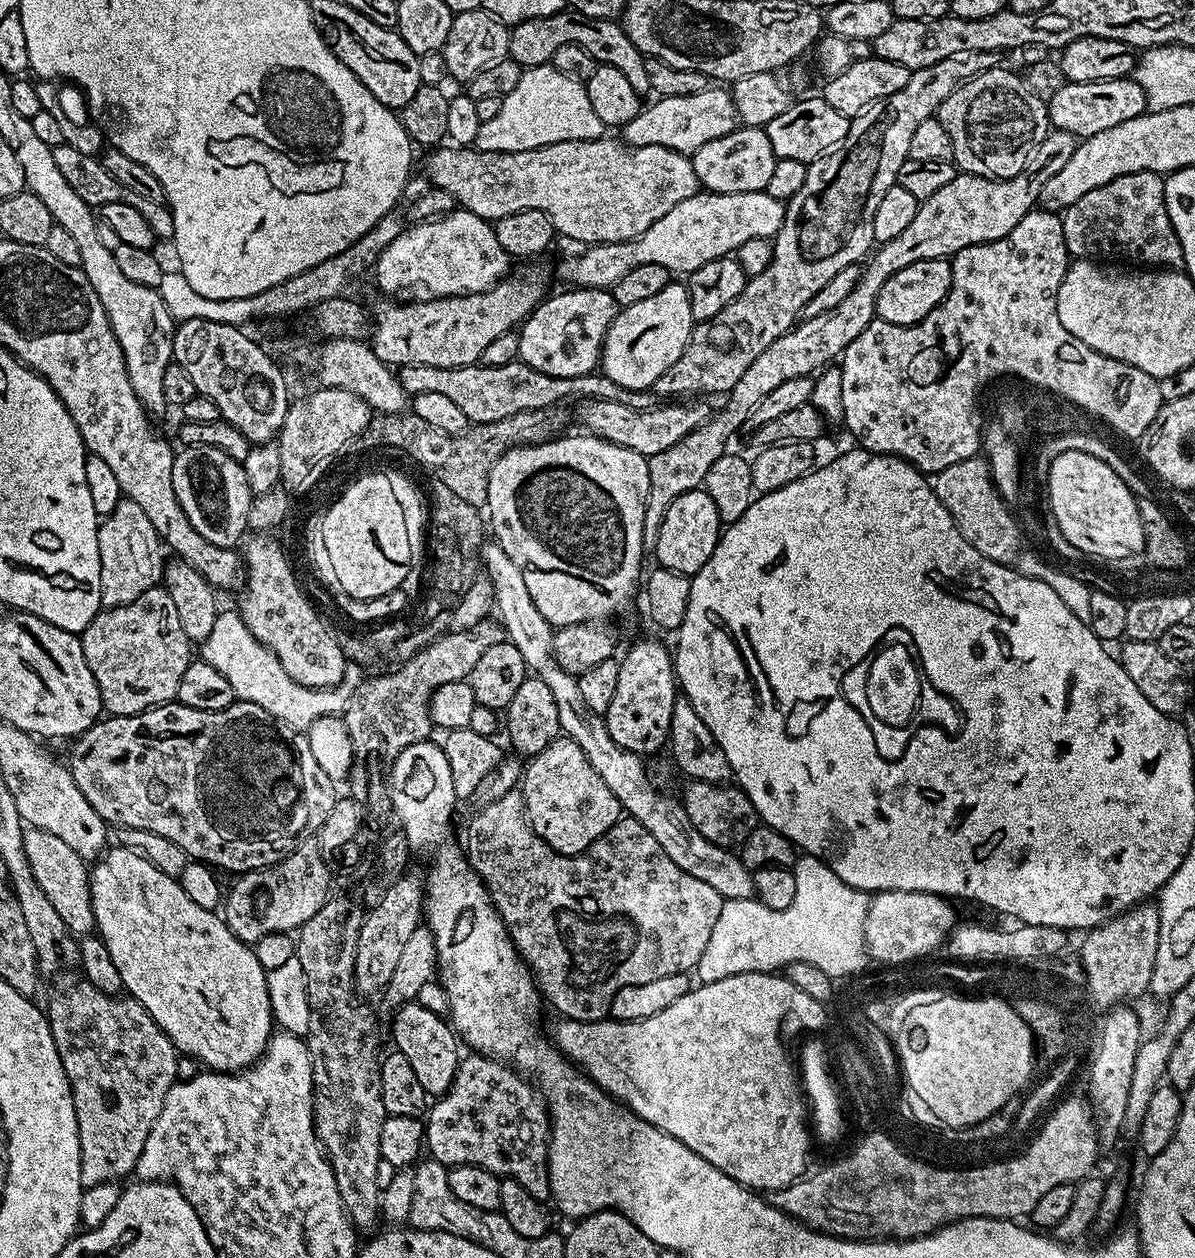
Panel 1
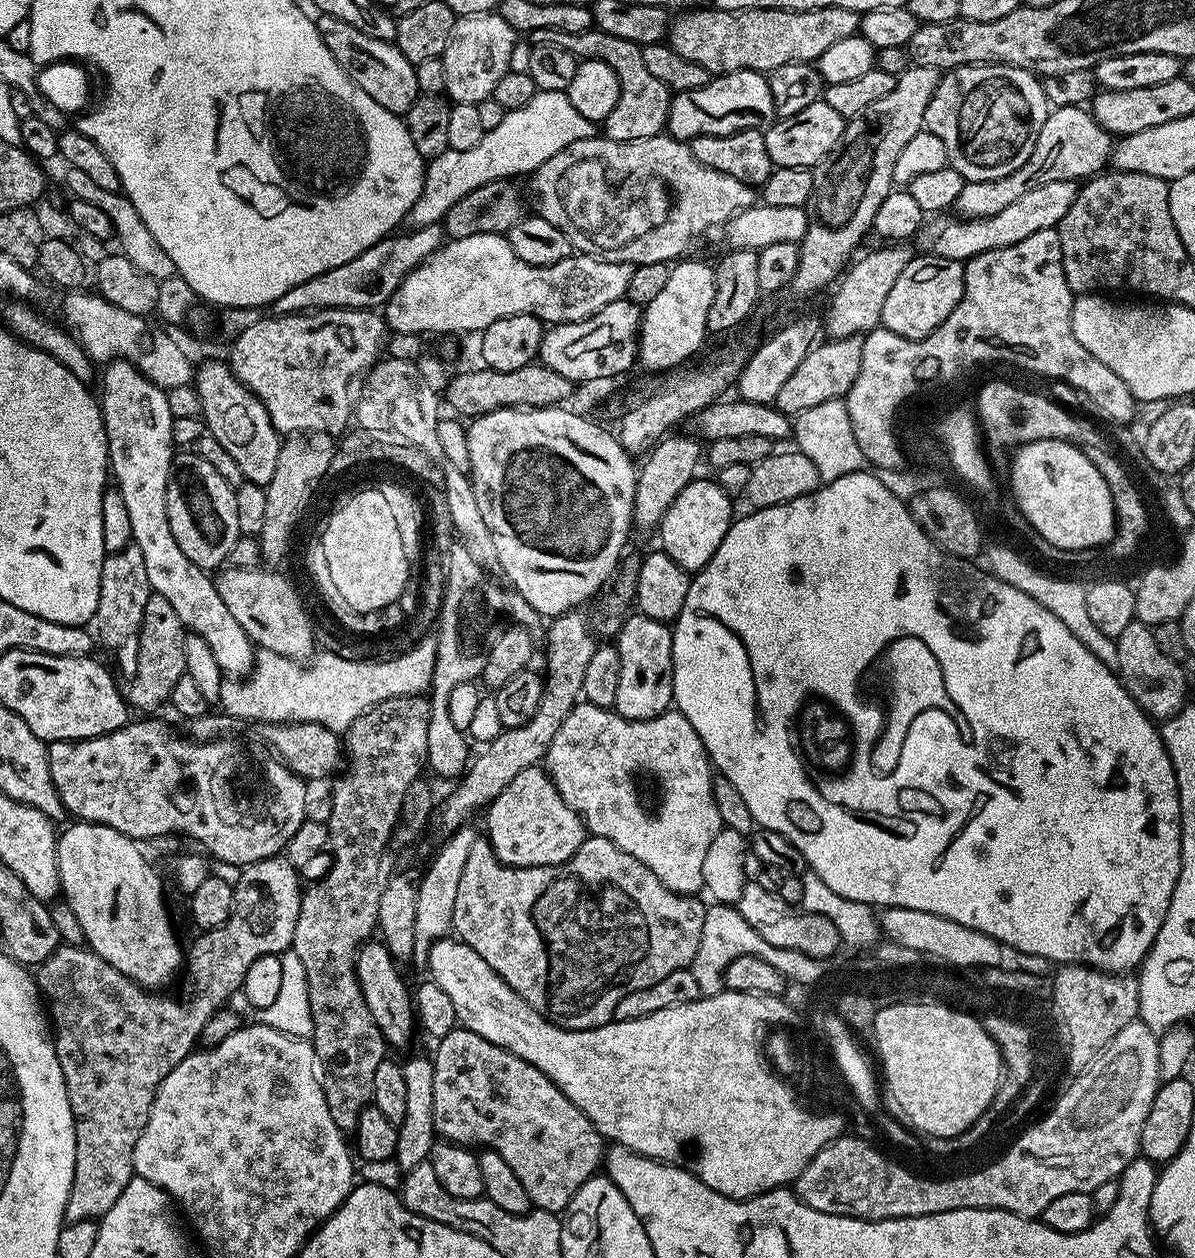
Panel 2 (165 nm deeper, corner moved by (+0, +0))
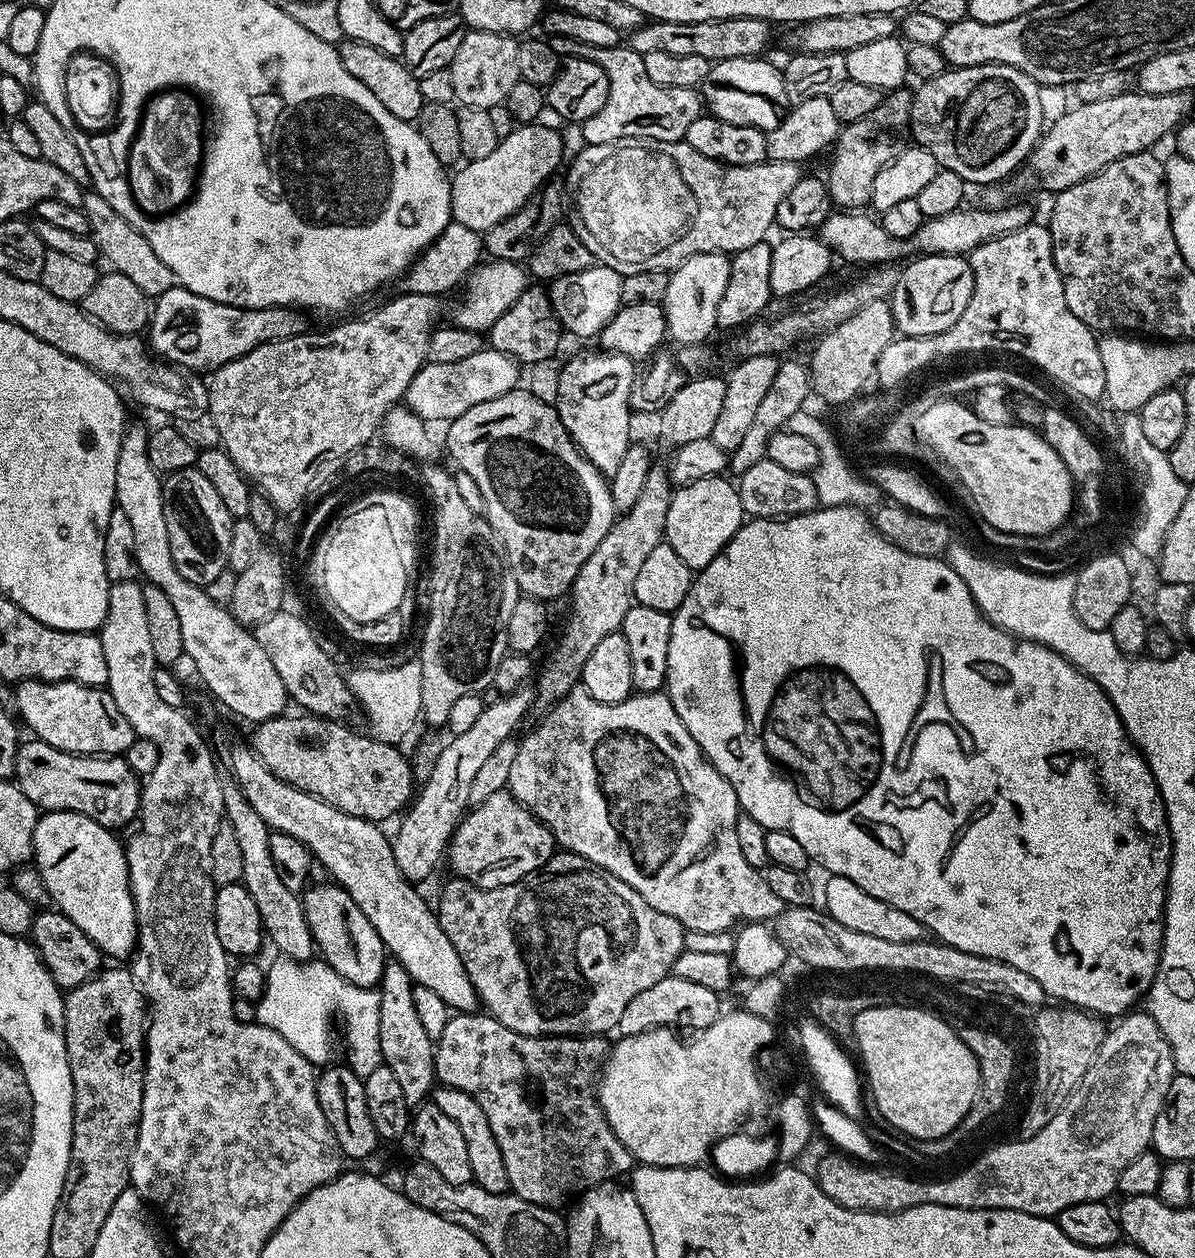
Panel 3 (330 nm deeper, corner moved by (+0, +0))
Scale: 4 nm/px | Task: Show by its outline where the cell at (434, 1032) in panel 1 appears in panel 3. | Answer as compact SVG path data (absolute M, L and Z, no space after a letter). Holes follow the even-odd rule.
M335 882L327 883L313 883L302 893L306 922L312 931L319 955L339 976L346 978L346 982L359 988L376 988L386 963L382 938L378 938L378 930L370 926L370 918L358 910L347 890Z

